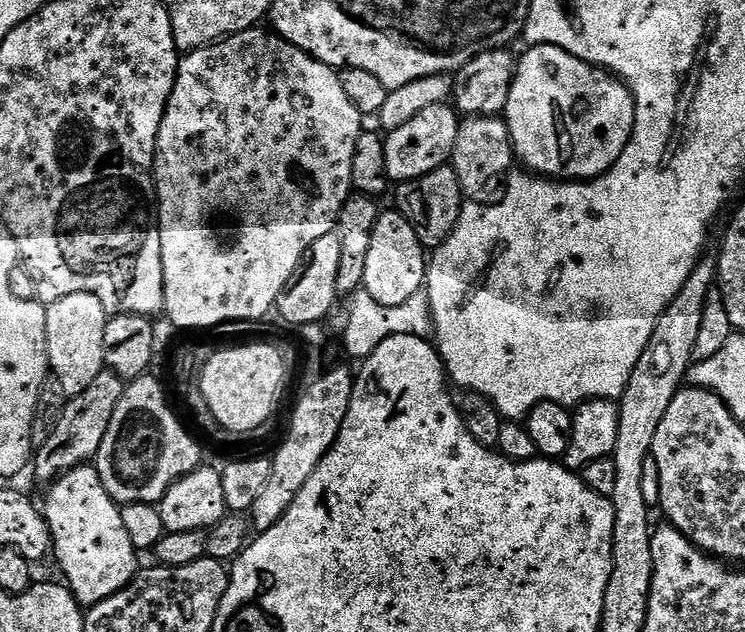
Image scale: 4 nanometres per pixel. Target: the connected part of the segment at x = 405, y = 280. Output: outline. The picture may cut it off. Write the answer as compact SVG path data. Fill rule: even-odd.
M381 211L374 238L370 238L370 255L366 258L366 278L363 289L383 306L402 306L426 284L426 249L403 211Z

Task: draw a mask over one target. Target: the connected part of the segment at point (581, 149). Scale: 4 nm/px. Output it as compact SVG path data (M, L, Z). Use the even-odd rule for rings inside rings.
M537 44L519 57L509 101L502 113L510 130L512 151L529 173L561 182L595 180L613 168L622 158L622 150L632 141L636 125L636 98L633 89L613 73L574 58L556 46Z

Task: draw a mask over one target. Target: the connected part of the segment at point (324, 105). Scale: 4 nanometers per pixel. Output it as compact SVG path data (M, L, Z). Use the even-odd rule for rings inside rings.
M263 27L247 28L244 32L239 32L233 36L222 40L217 40L215 44L208 45L207 48L195 48L193 52L187 53L180 61L180 68L176 72L176 81L174 82L174 90L168 99L166 106L166 114L162 118L162 126L158 134L158 142L156 143L156 203L158 205L158 223L160 225L160 237L162 238L162 278L164 279L164 311L165 317L172 319L172 324L176 328L216 328L219 324L228 324L231 320L260 320L269 311L270 313L276 307L276 300L282 294L282 290L290 282L290 278L294 274L294 270L300 265L301 258L306 254L306 250L314 242L318 242L318 238L322 238L322 234L333 231L337 227L340 219L340 212L344 208L344 204L348 200L350 193L353 191L352 186L352 167L354 166L354 150L358 146L358 138L362 131L362 117L360 112L354 106L354 102L350 102L350 98L346 98L346 93L342 90L342 82L340 81L337 69L326 66L322 62L318 62L310 54L306 54L300 48L295 46L288 40L284 40L281 36L273 34L271 31L263 32Z

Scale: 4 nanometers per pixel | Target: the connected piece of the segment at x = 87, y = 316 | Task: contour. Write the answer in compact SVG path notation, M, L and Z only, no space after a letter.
M89 292L70 294L58 302L47 305L47 310L46 346L48 347L48 366L54 380L56 376L57 382L60 383L56 383L59 391L65 397L71 398L82 394L82 390L86 390L86 386L90 386L94 382L94 378L98 378L98 374L105 371L104 343L106 342L106 326L110 319L110 313L104 307L103 302Z

